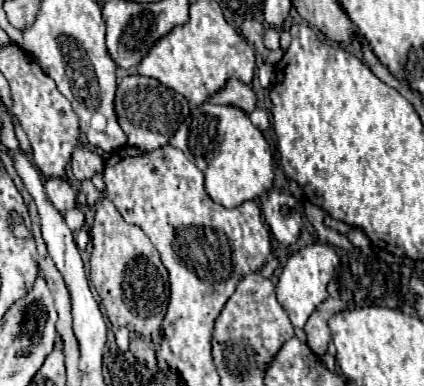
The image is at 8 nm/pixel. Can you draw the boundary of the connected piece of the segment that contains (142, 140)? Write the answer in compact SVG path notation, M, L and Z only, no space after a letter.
M138 74L122 78L122 82L118 84L118 90L116 90L114 108L116 108L120 128L128 136L128 144L136 146L144 152L152 152L152 150L166 146L168 138L178 128L178 118L182 122L188 116L188 102L184 96L162 86L154 78L144 78Z

